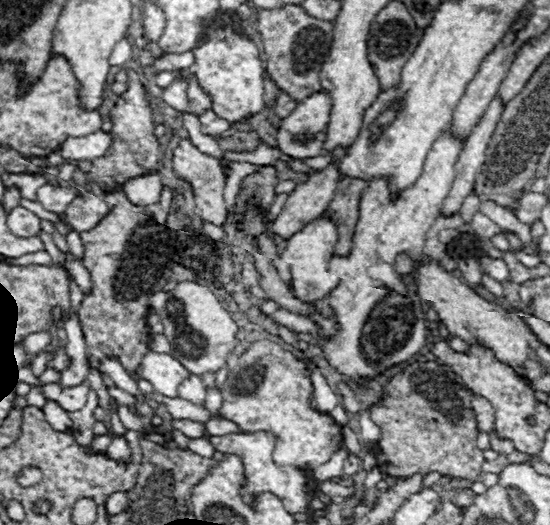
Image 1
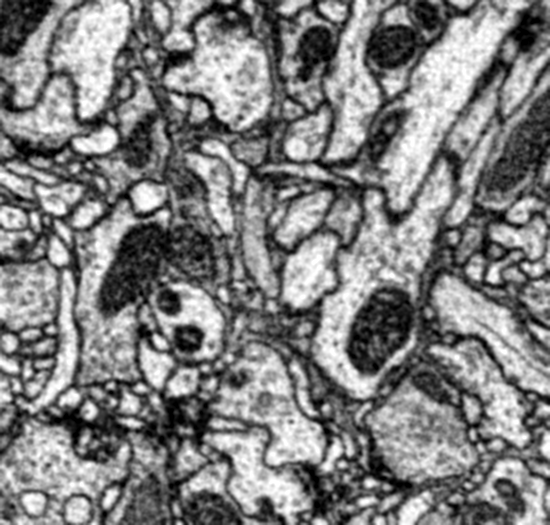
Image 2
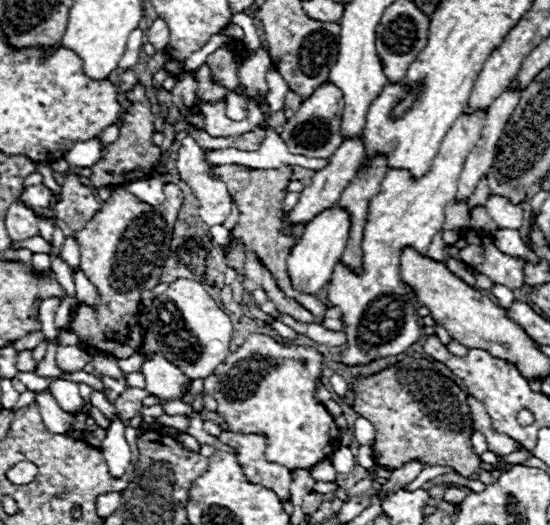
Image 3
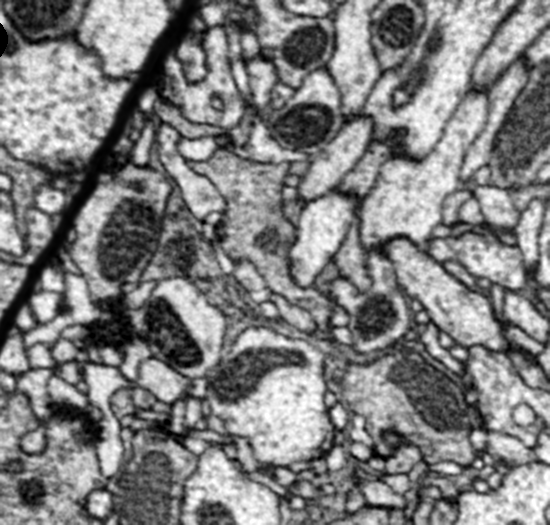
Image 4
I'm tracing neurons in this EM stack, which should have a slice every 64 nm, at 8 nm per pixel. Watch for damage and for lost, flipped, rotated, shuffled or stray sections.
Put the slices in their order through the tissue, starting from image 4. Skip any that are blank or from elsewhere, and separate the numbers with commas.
4, 3, 1, 2

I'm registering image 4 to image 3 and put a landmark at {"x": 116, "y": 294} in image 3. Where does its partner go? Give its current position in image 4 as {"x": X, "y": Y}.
{"x": 102, "y": 287}

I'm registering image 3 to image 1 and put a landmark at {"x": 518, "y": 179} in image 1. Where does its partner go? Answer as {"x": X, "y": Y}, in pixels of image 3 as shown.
{"x": 524, "y": 181}

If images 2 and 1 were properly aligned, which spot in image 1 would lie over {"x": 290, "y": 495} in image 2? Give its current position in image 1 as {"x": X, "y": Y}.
{"x": 296, "y": 497}

